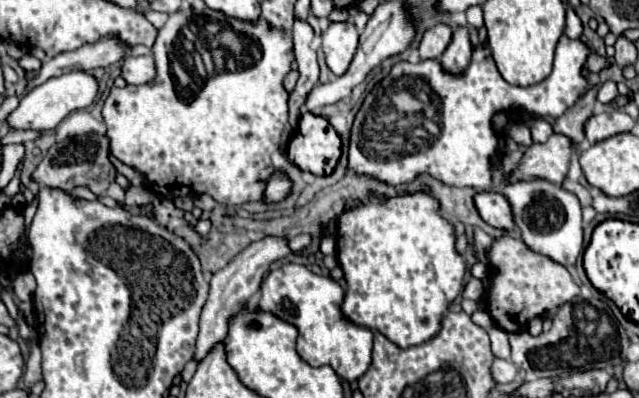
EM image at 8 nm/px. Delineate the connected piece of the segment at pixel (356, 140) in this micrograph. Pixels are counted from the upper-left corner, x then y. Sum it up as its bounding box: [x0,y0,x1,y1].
[348,35,588,191]

